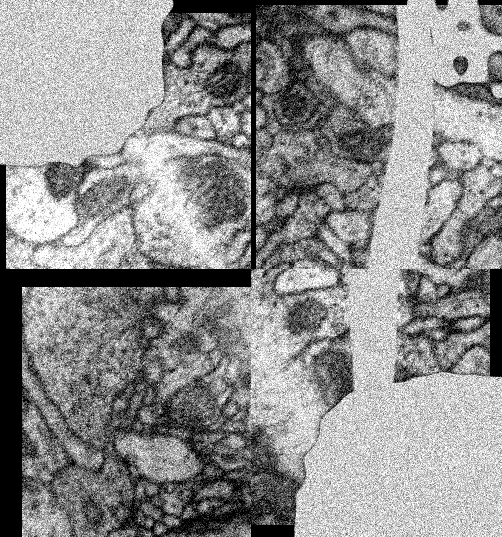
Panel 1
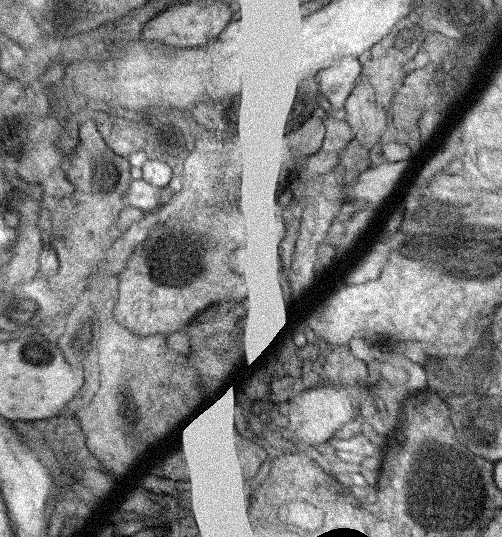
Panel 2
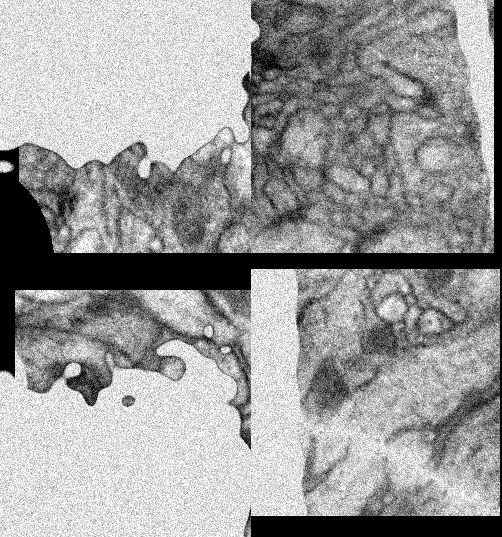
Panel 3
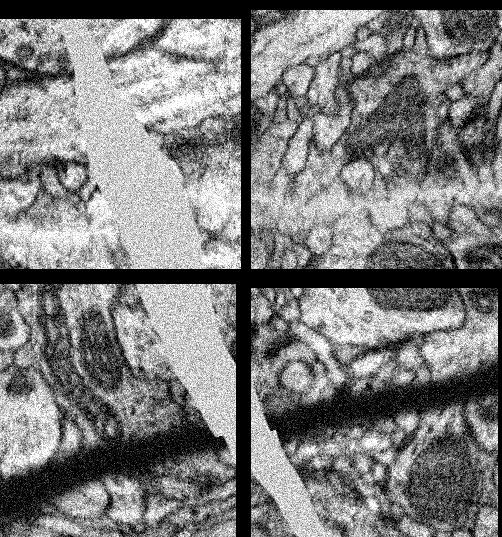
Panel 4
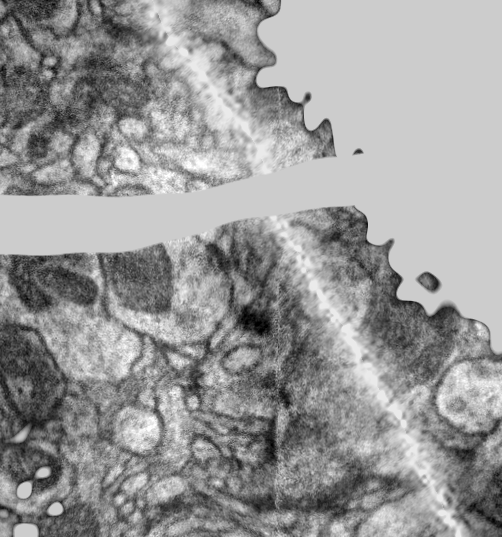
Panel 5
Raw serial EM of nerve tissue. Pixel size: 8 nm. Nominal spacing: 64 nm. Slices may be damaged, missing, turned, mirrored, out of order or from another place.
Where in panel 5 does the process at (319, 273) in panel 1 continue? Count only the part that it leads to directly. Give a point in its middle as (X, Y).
(124, 160)

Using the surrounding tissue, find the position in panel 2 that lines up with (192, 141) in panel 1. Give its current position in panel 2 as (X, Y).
(132, 233)

